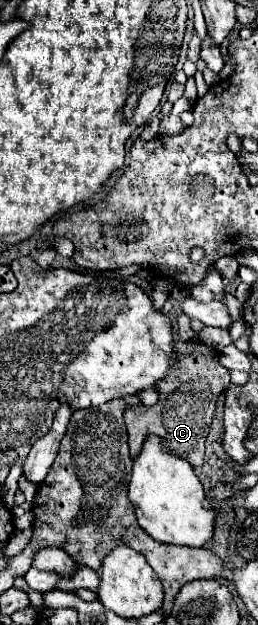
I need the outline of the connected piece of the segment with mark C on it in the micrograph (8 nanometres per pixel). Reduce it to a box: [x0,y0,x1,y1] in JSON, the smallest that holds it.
[124,341,230,467]

